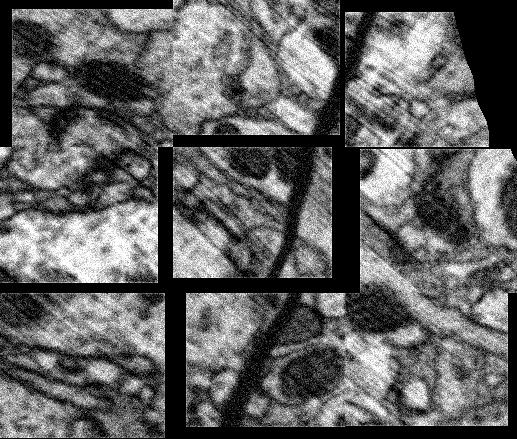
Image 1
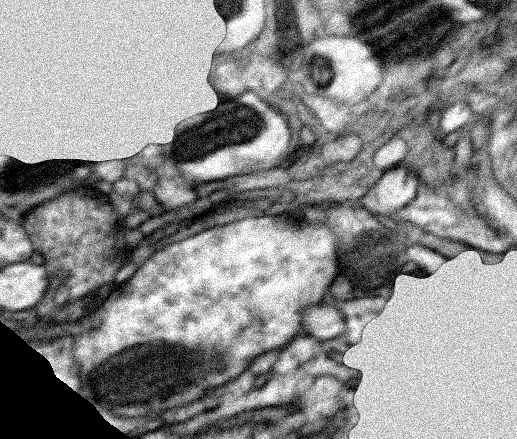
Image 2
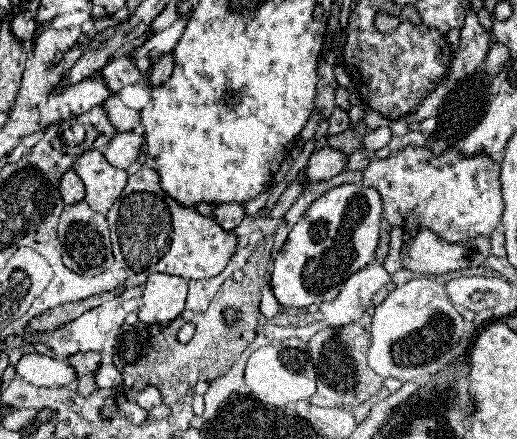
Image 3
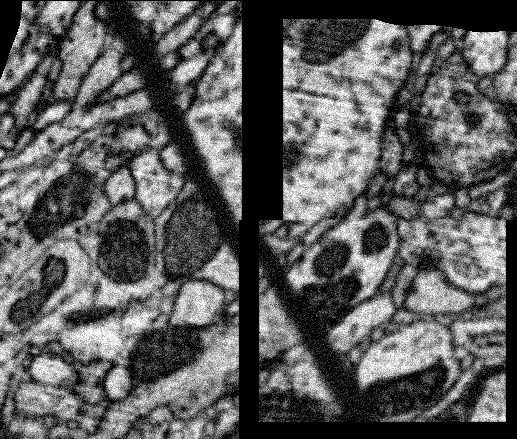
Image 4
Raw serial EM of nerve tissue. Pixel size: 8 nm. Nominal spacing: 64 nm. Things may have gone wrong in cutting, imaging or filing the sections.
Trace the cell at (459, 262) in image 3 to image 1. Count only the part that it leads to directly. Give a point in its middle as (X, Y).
(261, 78)

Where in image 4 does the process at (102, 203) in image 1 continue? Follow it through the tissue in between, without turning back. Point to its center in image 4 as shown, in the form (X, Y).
(392, 165)

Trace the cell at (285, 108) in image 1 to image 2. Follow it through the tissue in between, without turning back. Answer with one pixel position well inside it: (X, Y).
(259, 72)

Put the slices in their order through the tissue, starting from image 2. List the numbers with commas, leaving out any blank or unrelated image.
2, 3, 4, 1

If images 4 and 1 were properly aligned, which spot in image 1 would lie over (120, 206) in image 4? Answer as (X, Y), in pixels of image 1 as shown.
(270, 392)

